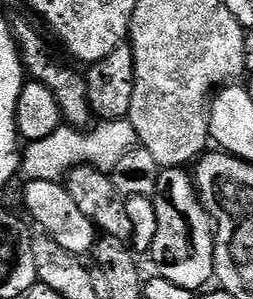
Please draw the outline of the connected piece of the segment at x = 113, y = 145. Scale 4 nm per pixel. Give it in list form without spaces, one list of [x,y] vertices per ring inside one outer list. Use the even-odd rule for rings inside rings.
[[[127,118],[97,122],[88,130],[63,126],[55,130],[55,134],[49,135],[48,138],[24,145],[19,176],[25,182],[51,182],[53,180],[61,182],[73,168],[82,166],[112,173],[115,162],[119,162],[123,154],[127,154],[135,147],[138,147],[137,135]]]

